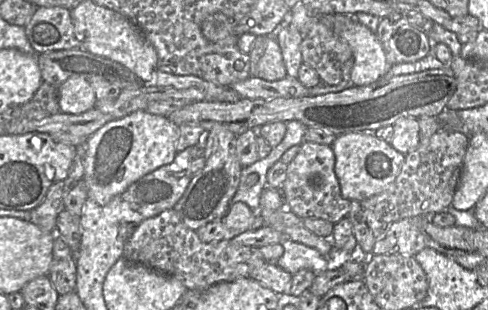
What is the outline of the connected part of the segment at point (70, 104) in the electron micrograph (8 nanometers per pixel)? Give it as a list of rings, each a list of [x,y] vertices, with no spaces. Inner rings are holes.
[[[71,77],[58,88],[60,111],[65,114],[82,114],[95,107],[97,98],[89,83],[83,77]]]

